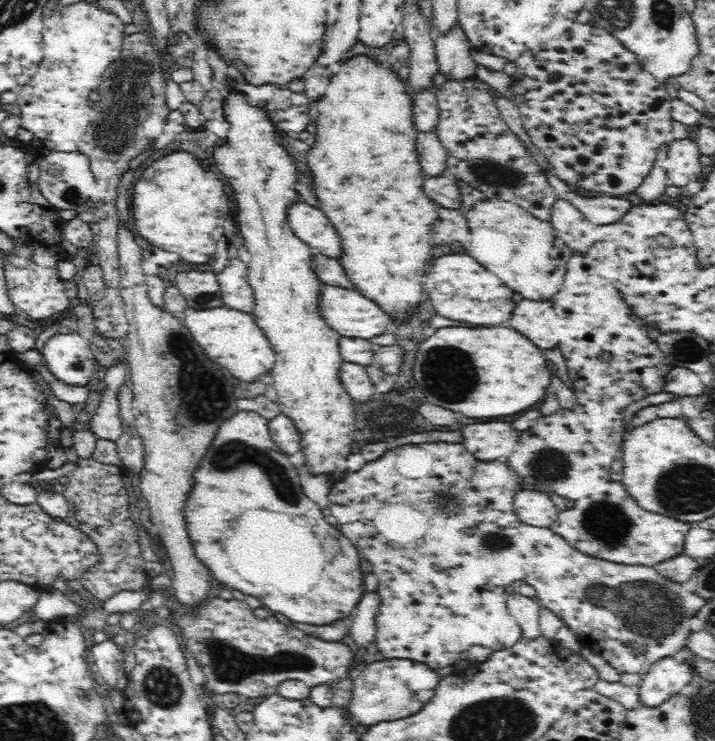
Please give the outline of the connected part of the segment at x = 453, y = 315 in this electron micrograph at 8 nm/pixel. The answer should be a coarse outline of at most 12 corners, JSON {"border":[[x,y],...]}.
{"border":[[466,254],[436,258],[428,300],[442,318],[496,324],[512,292]]}

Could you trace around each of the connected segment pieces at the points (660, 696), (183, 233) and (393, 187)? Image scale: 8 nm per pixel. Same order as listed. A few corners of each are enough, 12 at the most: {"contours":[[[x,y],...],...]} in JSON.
{"contours":[[[657,660],[641,674],[637,699],[658,706],[692,678],[688,662]],[[186,150],[158,152],[129,190],[136,232],[203,264],[231,204]],[[347,57],[303,152],[351,288],[398,326],[434,204],[409,85]]]}

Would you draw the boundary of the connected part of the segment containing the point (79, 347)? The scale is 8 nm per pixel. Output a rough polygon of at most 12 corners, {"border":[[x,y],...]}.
{"border":[[74,331],[50,336],[38,353],[64,386],[86,385],[96,359]]}

